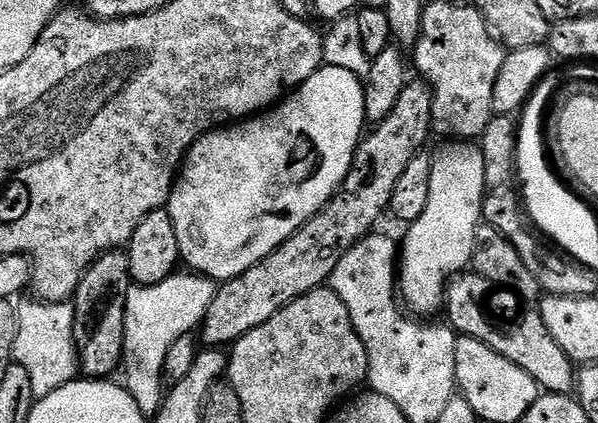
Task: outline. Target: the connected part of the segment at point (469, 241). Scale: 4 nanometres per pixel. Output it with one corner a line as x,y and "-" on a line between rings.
448,139
436,152
430,153
430,158
429,202
425,202
425,214
410,221
408,228
411,229
403,244
401,240
401,267
397,272
402,303
419,318
434,317
431,315
444,307
449,281
471,264
471,256
475,253
475,232
483,220
483,197
489,191
485,178
485,154
478,143
470,139

